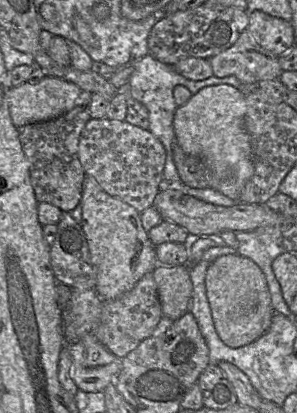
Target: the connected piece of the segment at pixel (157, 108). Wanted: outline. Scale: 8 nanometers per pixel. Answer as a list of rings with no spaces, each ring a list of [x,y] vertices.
[[[150,54],[144,56],[133,64],[133,73],[129,80],[128,95],[142,103],[149,112],[148,130],[162,143],[165,148],[166,161],[163,171],[163,179],[159,184],[159,190],[169,189],[169,183],[181,181],[173,161],[173,147],[176,143],[175,132],[173,129],[174,115],[178,108],[176,105],[173,91],[177,85],[185,86],[193,95],[202,88],[218,84],[228,84],[247,93],[255,86],[244,86],[235,76],[219,78],[216,76],[209,77],[202,81],[193,81],[177,73],[172,65],[161,63]]]

